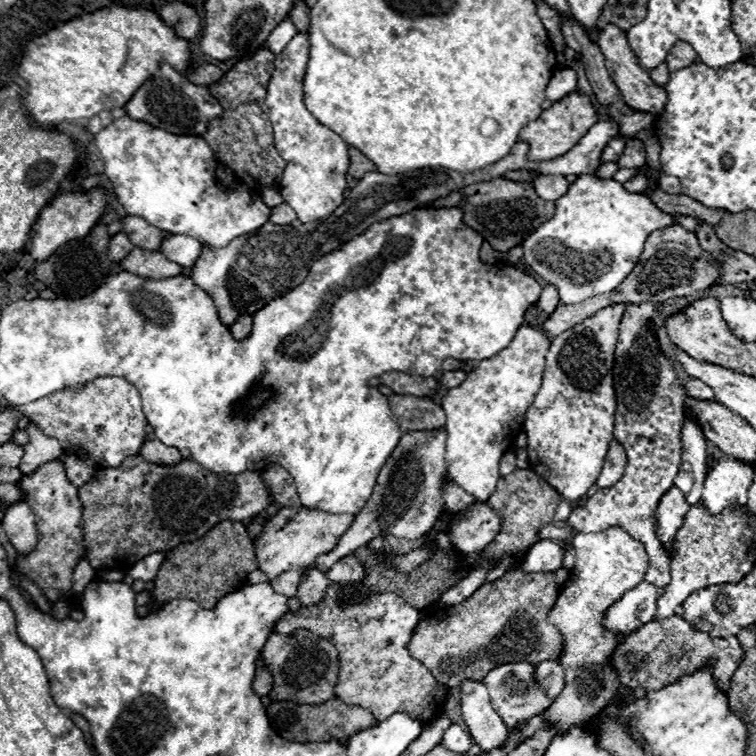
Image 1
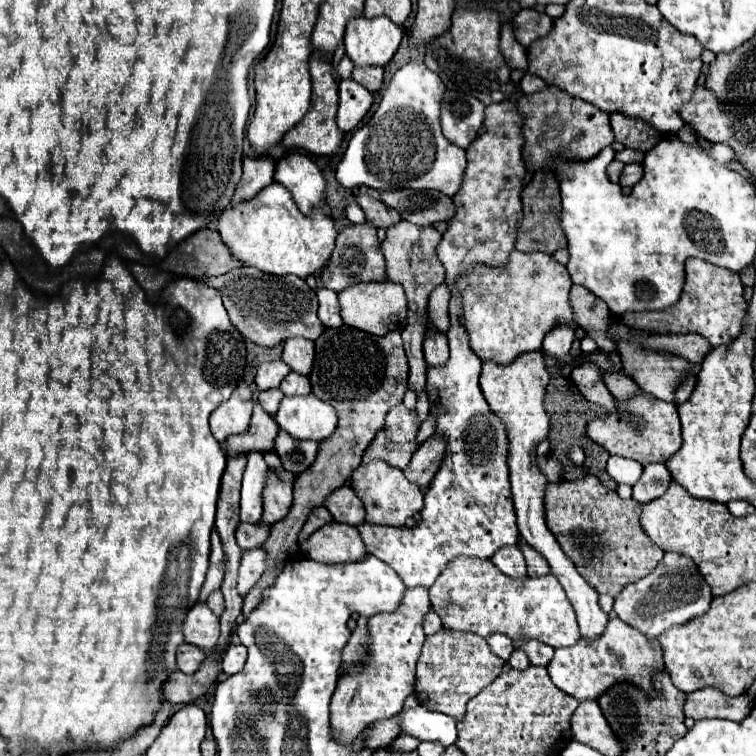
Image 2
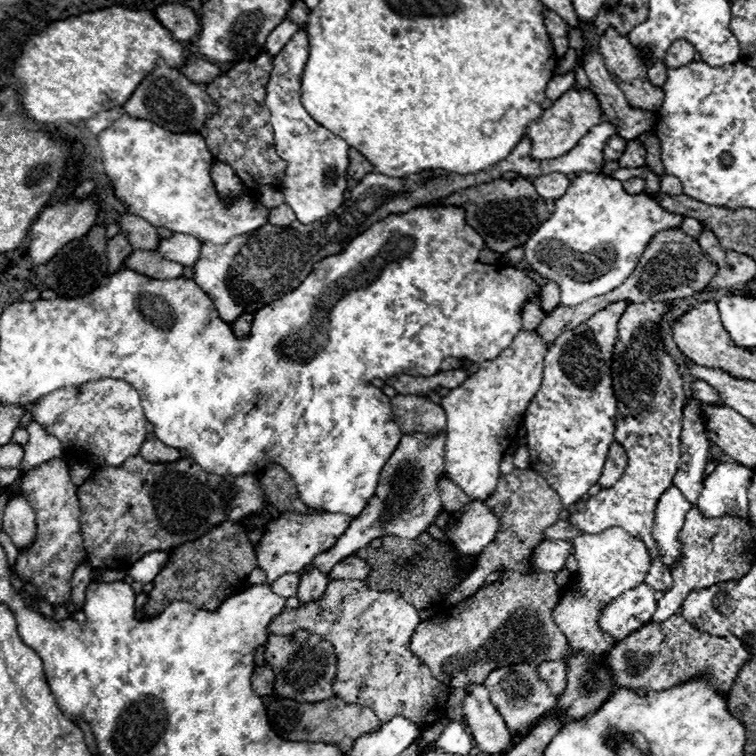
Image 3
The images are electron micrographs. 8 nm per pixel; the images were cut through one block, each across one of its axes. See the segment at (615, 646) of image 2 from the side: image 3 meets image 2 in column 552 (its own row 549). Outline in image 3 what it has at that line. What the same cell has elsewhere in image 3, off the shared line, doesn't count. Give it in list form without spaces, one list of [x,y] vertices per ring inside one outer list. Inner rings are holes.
[[[670,486],[656,504],[654,510],[654,528],[652,536],[658,544],[658,552],[662,562],[672,568],[682,560],[682,542],[680,530],[684,526],[684,518],[692,504],[682,504],[682,492],[676,486]]]

